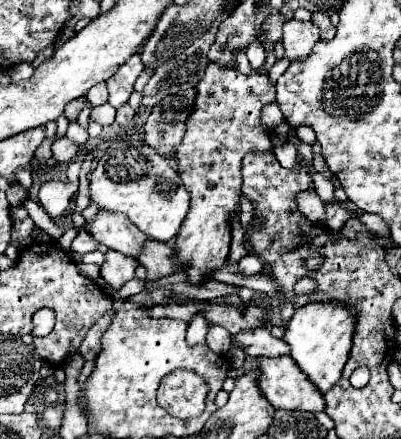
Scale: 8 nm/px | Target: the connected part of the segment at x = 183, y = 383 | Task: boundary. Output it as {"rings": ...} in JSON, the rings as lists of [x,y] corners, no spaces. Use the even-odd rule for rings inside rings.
{"rings":[[[177,369],[163,377],[157,403],[173,417],[199,417],[205,409],[207,383],[193,371]]]}

